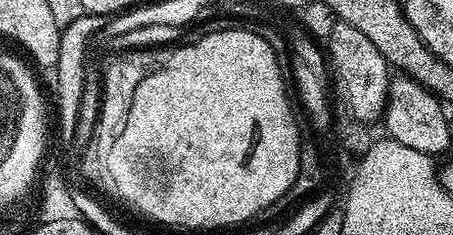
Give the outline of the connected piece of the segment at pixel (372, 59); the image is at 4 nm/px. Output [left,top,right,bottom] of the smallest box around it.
[325,20,389,122]

